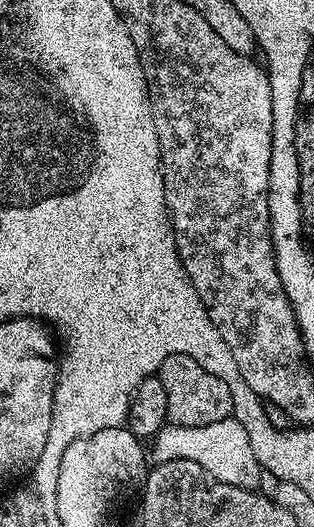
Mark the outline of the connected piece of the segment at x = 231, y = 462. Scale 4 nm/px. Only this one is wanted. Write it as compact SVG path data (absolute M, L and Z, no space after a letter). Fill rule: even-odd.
M227 420L209 422L209 426L177 426L168 423L160 432L155 433L150 441L149 456L155 464L164 464L170 460L197 462L201 470L221 482L229 482L229 486L252 490L260 487L261 469L253 455L253 446L249 446L249 438L245 438L241 429L232 426Z

